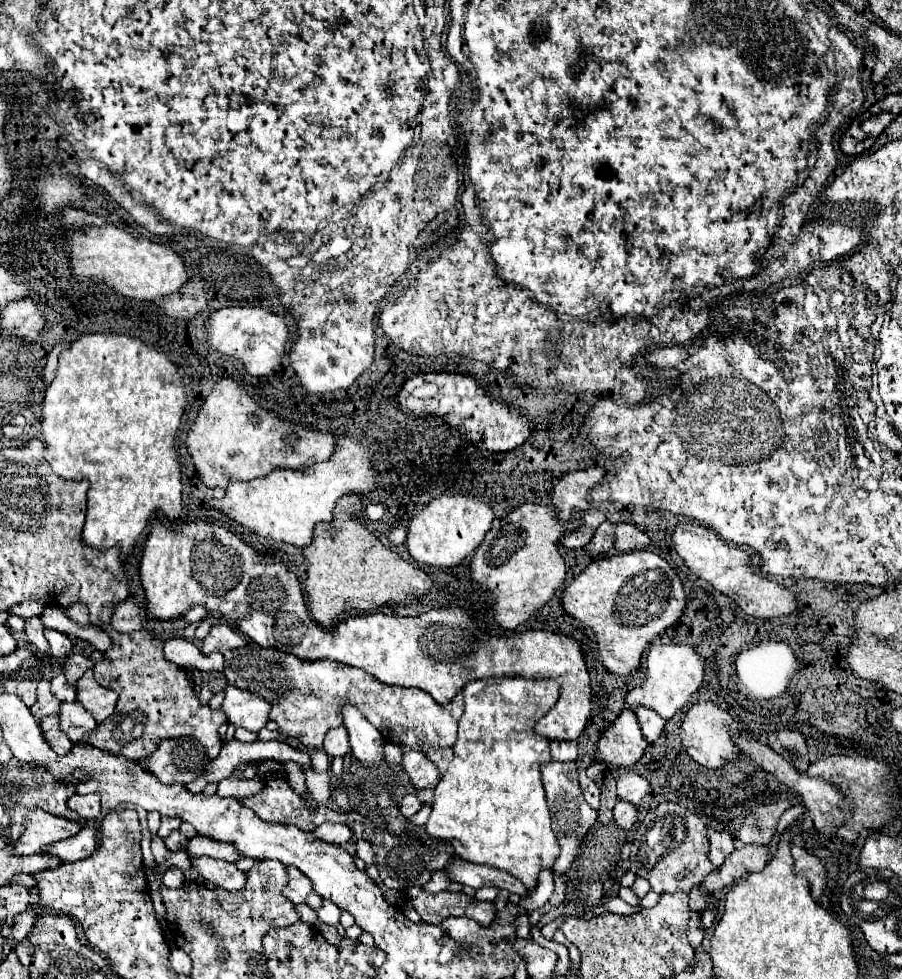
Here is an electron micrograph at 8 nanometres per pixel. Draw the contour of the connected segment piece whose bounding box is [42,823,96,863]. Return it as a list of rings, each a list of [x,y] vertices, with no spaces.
[[[88,823],[74,837],[58,841],[56,845],[48,845],[42,853],[58,857],[60,863],[74,863],[80,861],[82,857],[90,857],[94,847],[96,847],[96,827],[94,823]]]

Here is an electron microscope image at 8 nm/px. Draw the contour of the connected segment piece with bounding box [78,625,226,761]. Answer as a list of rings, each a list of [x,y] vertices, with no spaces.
[[[106,625],[102,631],[112,637],[114,645],[110,651],[106,651],[106,659],[94,665],[94,677],[102,687],[114,689],[118,693],[118,705],[116,713],[108,717],[108,721],[100,723],[94,733],[78,743],[140,761],[140,757],[152,753],[152,749],[156,749],[164,737],[190,735],[204,745],[208,759],[216,759],[222,749],[218,727],[226,723],[226,717],[220,709],[212,711],[208,705],[200,705],[186,671],[164,659],[164,643],[154,639],[148,631],[124,635],[116,633],[110,625]]]

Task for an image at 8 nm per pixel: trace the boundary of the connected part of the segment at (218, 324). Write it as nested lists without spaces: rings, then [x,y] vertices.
[[[228,307],[210,313],[204,323],[204,335],[216,351],[236,357],[250,375],[262,377],[280,365],[280,357],[288,341],[288,325],[282,317],[262,307]]]

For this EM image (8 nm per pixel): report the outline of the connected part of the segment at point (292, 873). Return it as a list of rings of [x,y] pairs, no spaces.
[[[286,867],[288,871],[288,885],[284,887],[284,897],[288,897],[288,901],[292,901],[294,905],[300,905],[306,901],[308,893],[312,891],[312,885],[308,881],[308,877],[304,877],[296,867]]]

